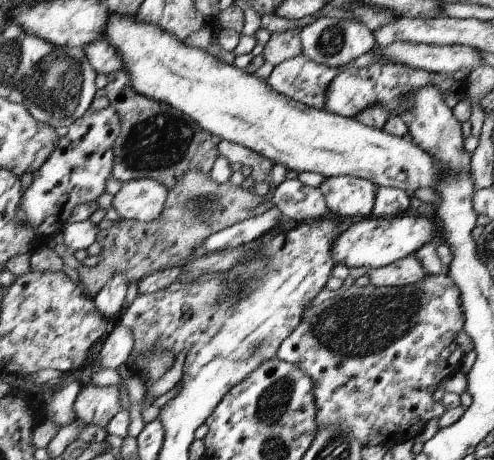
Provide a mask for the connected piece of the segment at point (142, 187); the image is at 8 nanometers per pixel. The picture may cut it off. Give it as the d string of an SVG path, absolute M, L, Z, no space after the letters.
M139 178L121 184L117 194L113 196L111 208L123 220L153 222L159 220L165 198L167 198L167 188L161 182Z

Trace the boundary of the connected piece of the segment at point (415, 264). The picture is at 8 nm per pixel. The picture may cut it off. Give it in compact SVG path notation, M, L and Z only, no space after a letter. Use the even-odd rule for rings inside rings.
M413 254L393 262L389 266L367 270L369 286L377 286L377 288L405 288L405 286L411 286L411 284L417 284L419 280L423 280L425 274L427 272L423 270L421 262Z

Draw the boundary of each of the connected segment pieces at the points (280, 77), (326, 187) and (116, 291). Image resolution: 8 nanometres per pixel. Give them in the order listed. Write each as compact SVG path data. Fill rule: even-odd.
M295 56L285 60L273 68L267 78L267 86L291 100L297 100L315 110L323 110L323 94L325 86L329 86L331 78L345 68L331 68L325 64L317 64L307 56Z
M351 176L323 178L323 182L317 186L327 210L331 210L329 216L333 218L369 218L377 188L379 186L365 178Z
M113 274L111 280L107 280L107 284L95 294L93 304L97 308L97 312L111 322L123 308L123 300L125 300L125 290L127 290L127 280L121 274Z

